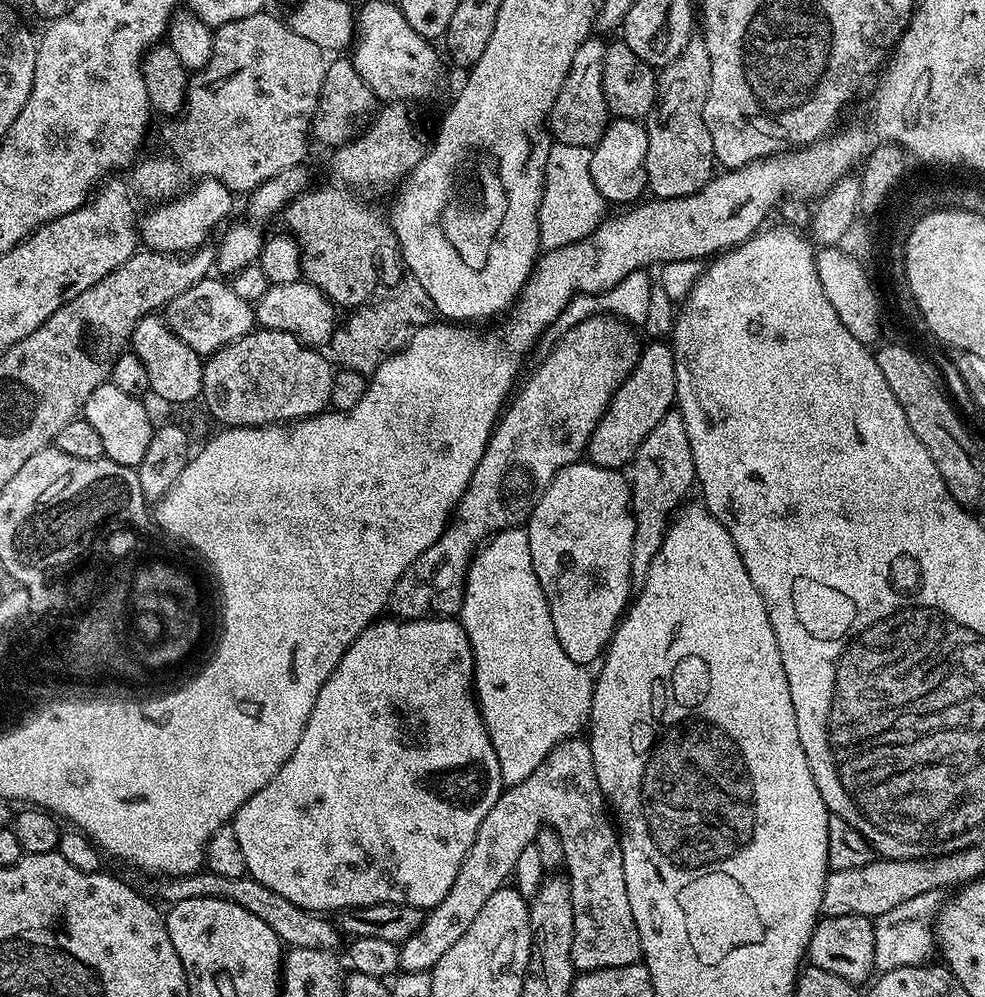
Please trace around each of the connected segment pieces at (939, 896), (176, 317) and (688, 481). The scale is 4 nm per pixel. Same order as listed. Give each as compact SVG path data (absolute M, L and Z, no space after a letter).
M943 889L938 891L926 891L894 906L873 919L874 924L874 954L875 964L879 971L900 969L912 965L925 965L936 950L934 925L937 914L944 904L946 894Z
M220 278L212 279L199 280L190 286L190 290L182 290L182 294L171 300L166 309L169 330L178 334L178 338L182 338L182 342L186 342L186 346L190 346L190 350L197 352L201 358L211 356L254 328L253 305L242 302L242 298L234 294L231 283Z
M669 410L662 418L662 422L658 422L658 426L654 426L650 434L646 434L646 442L638 446L638 454L630 465L632 517L636 520L634 548L630 554L633 585L639 586L646 582L646 574L650 574L650 562L654 562L654 554L662 550L662 542L668 533L670 521L681 507L680 499L691 488L693 491L695 484L694 454L690 450L686 422L679 410Z

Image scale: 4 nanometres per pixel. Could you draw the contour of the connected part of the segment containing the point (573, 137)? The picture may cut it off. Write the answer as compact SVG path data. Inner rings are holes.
M590 38L578 46L570 74L558 94L552 107L550 132L557 141L569 143L570 146L592 148L602 138L605 128L610 123L608 103L602 94L602 68L604 66L605 41Z

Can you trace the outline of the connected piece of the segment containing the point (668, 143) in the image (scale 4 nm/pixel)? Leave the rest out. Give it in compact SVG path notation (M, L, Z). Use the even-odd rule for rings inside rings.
M692 39L674 62L659 69L657 105L646 120L648 137L644 163L647 191L657 200L686 198L702 190L717 171L714 142L710 142L710 130L706 130L704 117L709 90L710 54L703 39Z

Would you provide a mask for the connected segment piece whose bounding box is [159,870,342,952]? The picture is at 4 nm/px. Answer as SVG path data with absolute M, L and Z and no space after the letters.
M207 870L191 872L188 876L169 876L161 879L160 896L168 900L169 905L182 902L186 898L222 898L234 902L234 906L242 906L242 910L250 910L256 915L288 948L305 948L306 950L322 950L332 952L342 941L342 933L327 915L319 912L308 912L304 908L294 906L282 894L274 894L270 886L262 886L254 877L247 874L238 878L222 878L222 874L214 874Z

